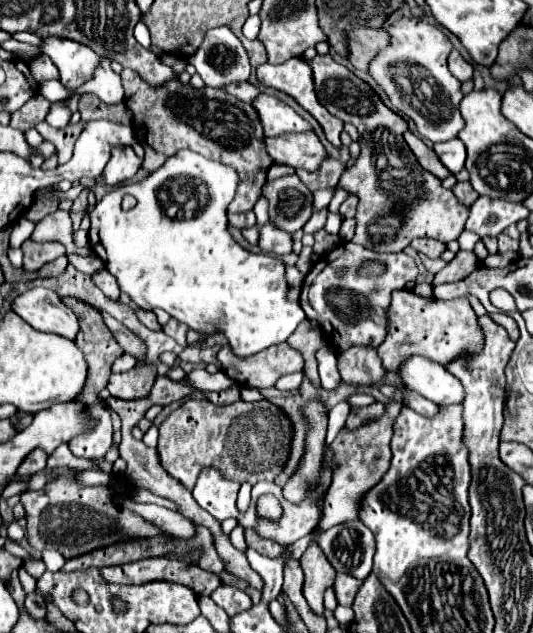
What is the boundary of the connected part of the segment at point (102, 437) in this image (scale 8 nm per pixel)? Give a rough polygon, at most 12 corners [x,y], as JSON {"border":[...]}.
{"border":[[105,404],[87,406],[99,420],[95,432],[77,436],[75,456],[103,460],[113,446],[111,416]]}

